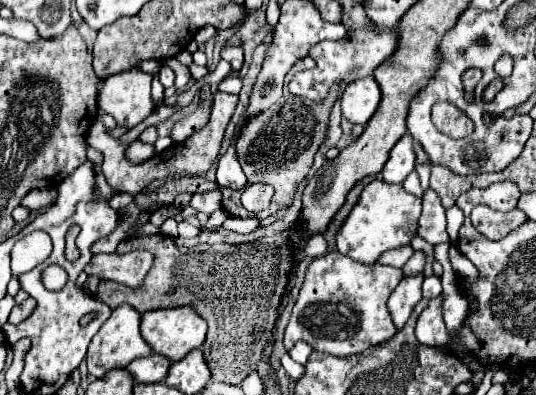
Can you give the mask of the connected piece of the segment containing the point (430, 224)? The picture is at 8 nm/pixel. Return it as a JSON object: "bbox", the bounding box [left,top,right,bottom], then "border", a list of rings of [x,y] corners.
{"bbox":[418,190,450,244],"border":[[[429,190],[423,192],[422,213],[419,218],[418,234],[430,244],[441,244],[449,242],[450,238],[446,231],[445,208],[441,206],[437,194]]]}

